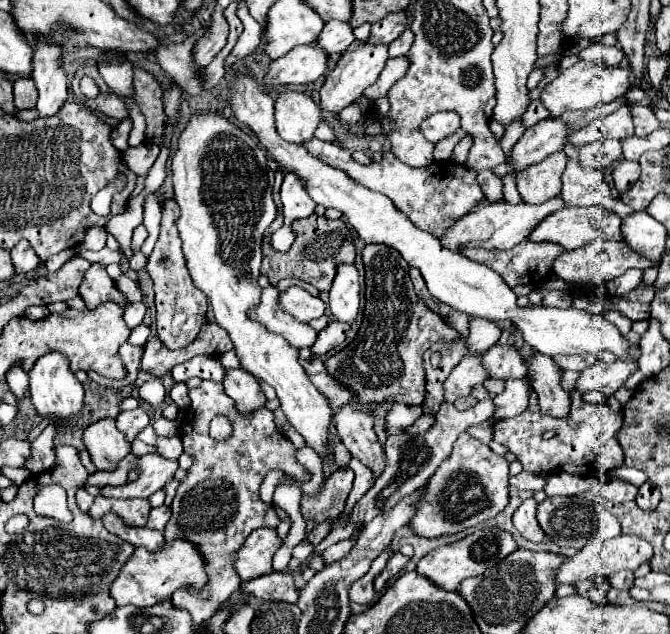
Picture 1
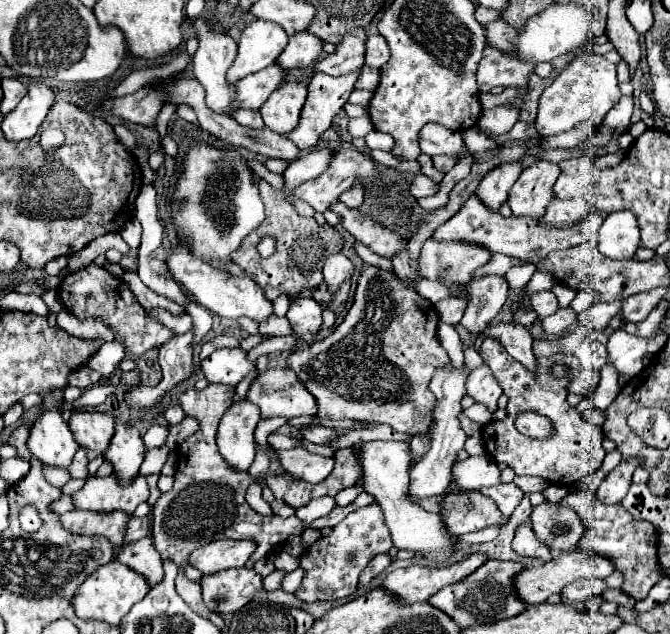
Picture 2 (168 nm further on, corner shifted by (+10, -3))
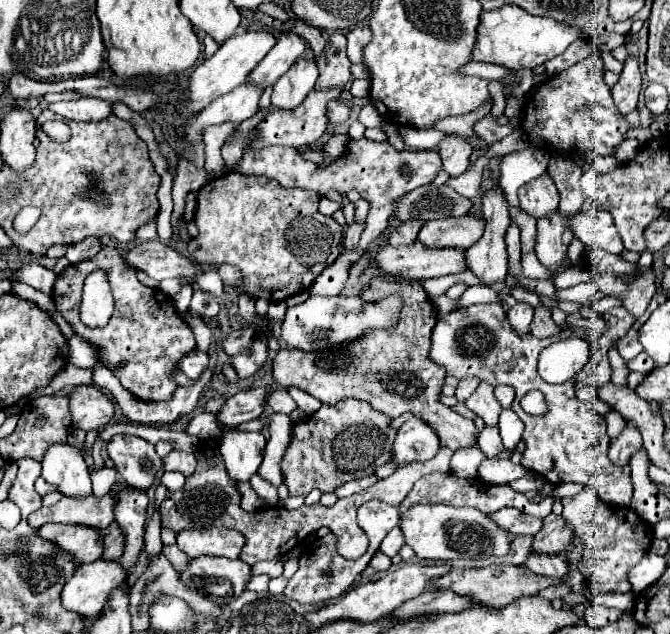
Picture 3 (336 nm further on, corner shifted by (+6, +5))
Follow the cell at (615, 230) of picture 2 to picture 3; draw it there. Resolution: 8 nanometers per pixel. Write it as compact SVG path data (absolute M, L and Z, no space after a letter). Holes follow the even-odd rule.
M587 210L579 212L573 220L573 236L585 246L599 246L601 250L619 254L623 252L623 240L613 224L613 216L607 210Z

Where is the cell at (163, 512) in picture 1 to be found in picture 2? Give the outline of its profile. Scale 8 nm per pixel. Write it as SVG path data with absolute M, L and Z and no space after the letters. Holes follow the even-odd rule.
M131 516L127 522L127 530L125 530L125 544L145 538L147 532L149 532L149 518Z

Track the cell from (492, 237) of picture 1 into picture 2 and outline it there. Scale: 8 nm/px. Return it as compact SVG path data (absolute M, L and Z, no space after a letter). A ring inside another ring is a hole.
M429 238L419 254L417 270L421 278L441 280L449 278L449 282L469 282L473 270L485 266L491 258L491 252L465 244L465 242L435 242Z

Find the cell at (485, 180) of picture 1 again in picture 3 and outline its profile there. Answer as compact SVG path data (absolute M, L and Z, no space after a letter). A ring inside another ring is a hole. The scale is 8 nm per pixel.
M465 214L463 218L447 216L439 220L425 222L417 240L433 248L469 248L473 246L485 230L485 218L475 214Z

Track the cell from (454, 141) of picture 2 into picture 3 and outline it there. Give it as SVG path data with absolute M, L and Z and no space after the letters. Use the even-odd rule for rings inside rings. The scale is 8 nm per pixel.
M445 134L445 138L439 142L439 154L443 160L443 168L449 172L449 176L459 176L469 166L469 156L473 152L473 146L465 142L457 134Z

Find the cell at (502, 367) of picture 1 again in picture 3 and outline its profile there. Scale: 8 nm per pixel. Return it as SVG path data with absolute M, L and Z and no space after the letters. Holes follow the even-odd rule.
M481 382L479 388L465 400L467 408L471 408L477 416L485 420L487 426L497 426L497 418L501 412L501 404L493 394L493 386L487 382Z

